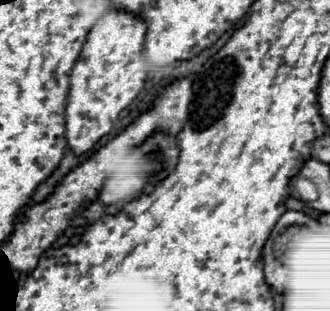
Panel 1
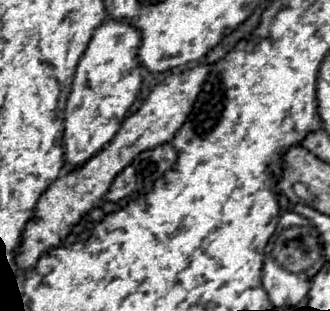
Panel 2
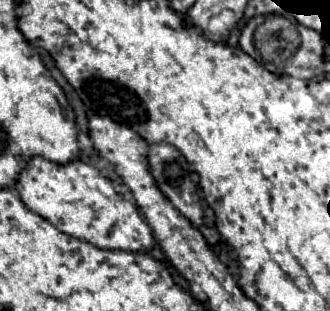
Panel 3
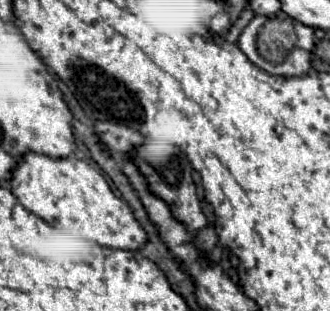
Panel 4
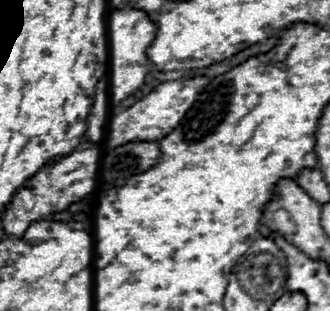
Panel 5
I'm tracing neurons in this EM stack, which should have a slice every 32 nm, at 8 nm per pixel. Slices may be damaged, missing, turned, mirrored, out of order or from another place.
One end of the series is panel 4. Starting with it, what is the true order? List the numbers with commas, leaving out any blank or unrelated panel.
4, 1, 3, 5, 2

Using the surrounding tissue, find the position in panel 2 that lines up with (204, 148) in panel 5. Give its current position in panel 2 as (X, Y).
(215, 137)

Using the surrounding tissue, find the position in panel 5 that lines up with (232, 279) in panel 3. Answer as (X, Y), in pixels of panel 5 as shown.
(47, 213)

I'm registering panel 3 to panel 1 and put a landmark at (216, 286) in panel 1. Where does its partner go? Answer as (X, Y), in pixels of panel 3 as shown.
(302, 126)

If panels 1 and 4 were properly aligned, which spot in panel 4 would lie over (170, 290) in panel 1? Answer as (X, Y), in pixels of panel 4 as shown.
(299, 172)

